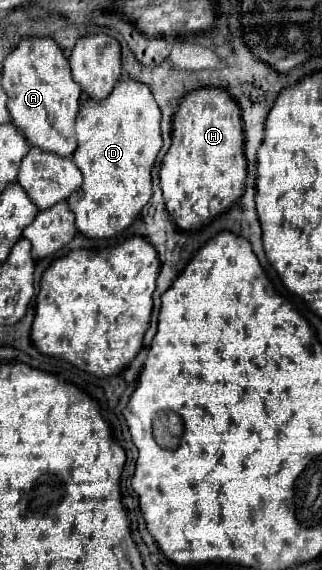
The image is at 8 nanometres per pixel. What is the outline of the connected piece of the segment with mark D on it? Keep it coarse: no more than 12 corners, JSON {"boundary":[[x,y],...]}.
{"boundary":[[148,86],[82,102],[68,198],[86,238],[122,234],[162,148]]}

